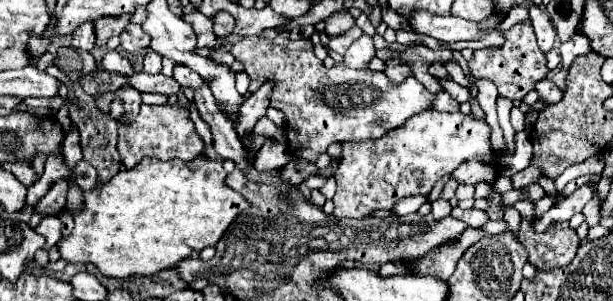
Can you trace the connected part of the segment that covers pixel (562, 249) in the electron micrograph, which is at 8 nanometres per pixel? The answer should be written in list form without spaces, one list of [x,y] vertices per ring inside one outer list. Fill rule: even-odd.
[[[525,219],[521,221],[521,231],[517,239],[527,249],[529,263],[537,271],[549,271],[571,263],[581,241],[577,233],[569,227],[569,221],[559,221],[555,223],[555,227],[551,227],[551,231],[535,235],[535,231],[531,231],[531,223]]]

